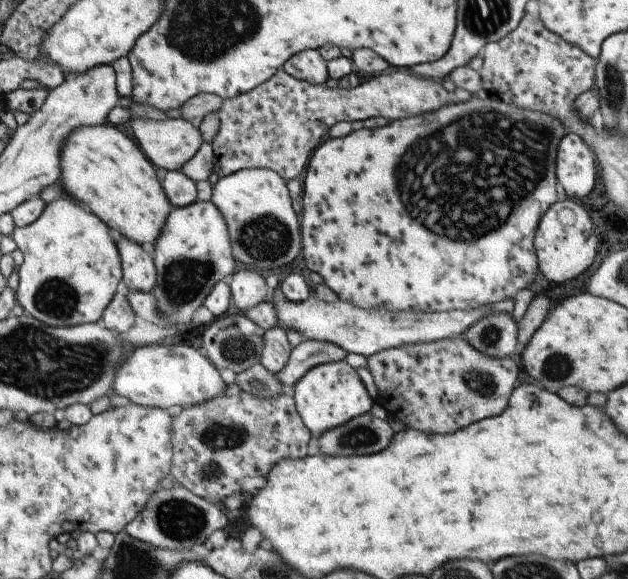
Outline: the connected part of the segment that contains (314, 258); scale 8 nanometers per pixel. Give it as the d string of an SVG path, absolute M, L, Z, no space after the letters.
M482 93L477 99L450 103L437 112L390 121L381 128L354 130L343 138L327 138L326 145L319 145L310 160L303 188L303 257L308 269L322 275L325 284L339 295L340 300L362 309L386 308L394 313L433 314L479 308L514 297L521 289L528 288L537 272L534 232L544 212L556 201L555 155L558 142L565 133L559 121L549 115L523 110L491 93Z

